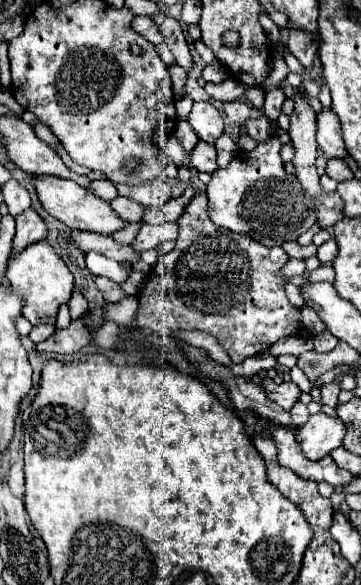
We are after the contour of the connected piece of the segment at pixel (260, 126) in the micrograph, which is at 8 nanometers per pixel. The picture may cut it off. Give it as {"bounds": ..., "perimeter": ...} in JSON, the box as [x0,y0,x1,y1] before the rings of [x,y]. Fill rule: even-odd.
{"bounds":[246,116,270,144],"perimeter":[[[260,116],[258,120],[248,120],[248,122],[246,122],[246,128],[248,128],[248,134],[250,134],[258,144],[262,144],[262,142],[270,136],[270,124],[268,124],[268,118],[266,118],[266,116]]]}

